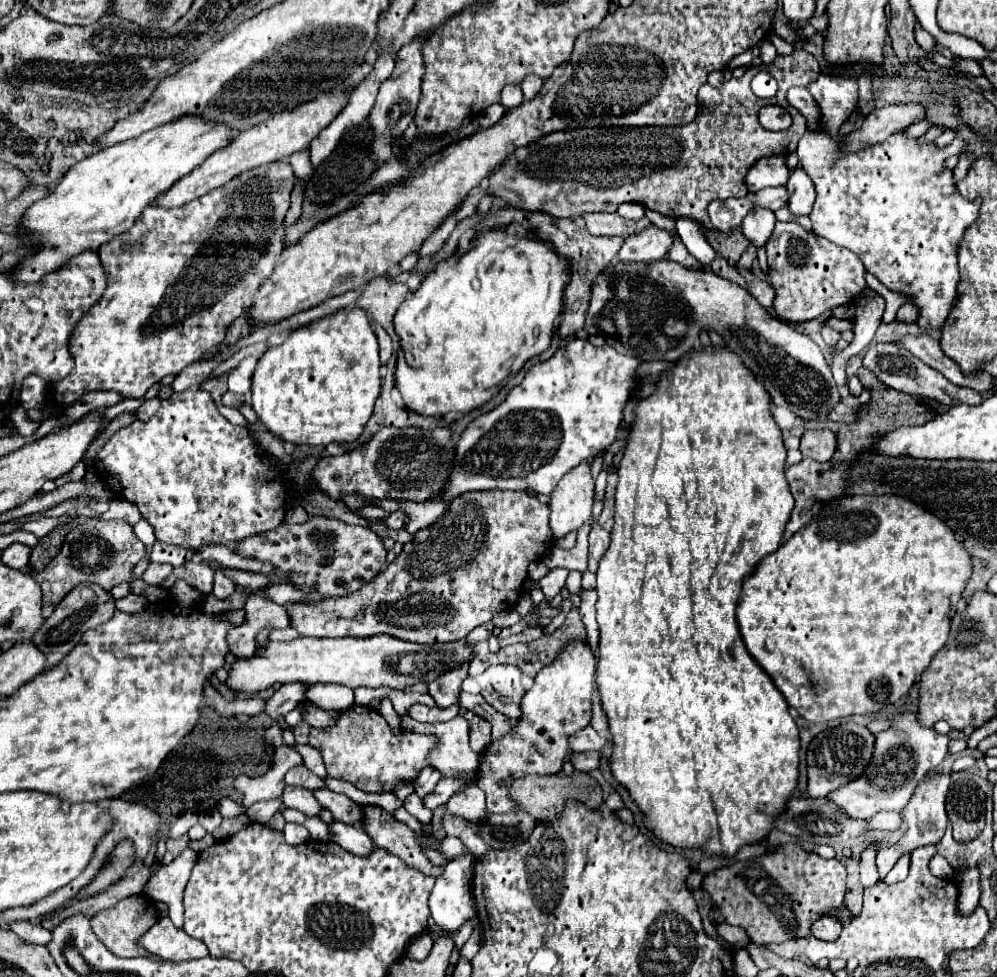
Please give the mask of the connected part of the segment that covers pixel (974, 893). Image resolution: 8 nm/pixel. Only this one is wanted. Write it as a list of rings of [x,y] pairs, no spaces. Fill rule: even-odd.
[[[972,867],[968,873],[958,873],[954,877],[954,881],[958,883],[958,891],[960,891],[958,909],[962,909],[962,913],[970,913],[980,901],[980,871],[978,871],[978,867]]]

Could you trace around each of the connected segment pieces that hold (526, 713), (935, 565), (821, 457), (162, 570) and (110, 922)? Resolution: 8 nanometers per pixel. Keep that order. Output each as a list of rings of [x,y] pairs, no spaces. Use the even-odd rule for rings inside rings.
[[[574,639],[564,645],[560,655],[540,669],[534,687],[522,699],[522,717],[512,735],[506,735],[486,747],[480,755],[478,787],[486,793],[490,813],[510,813],[516,809],[508,799],[508,787],[524,775],[550,775],[562,771],[564,755],[570,751],[568,737],[584,729],[592,719],[596,657],[586,639]]]
[[[898,495],[844,497],[840,501],[828,503],[808,525],[804,525],[786,543],[782,543],[778,551],[774,551],[756,565],[752,575],[744,579],[742,595],[736,607],[736,619],[746,649],[760,663],[760,667],[772,677],[776,687],[784,693],[788,705],[794,707],[806,721],[824,723],[830,719],[842,719],[850,715],[876,713],[880,711],[880,705],[888,707],[910,691],[916,677],[930,665],[932,657],[944,647],[948,639],[950,619],[956,613],[958,601],[970,575],[972,575],[972,557],[954,537],[954,531],[938,517],[924,511],[920,505]]]
[[[806,429],[800,441],[800,451],[814,461],[830,461],[836,451],[836,433],[830,429]]]
[[[150,563],[148,569],[142,573],[142,581],[146,581],[148,585],[160,585],[166,581],[166,577],[172,573],[172,565],[158,565],[158,563]]]
[[[132,895],[128,899],[122,899],[120,903],[116,903],[112,909],[106,909],[98,915],[94,915],[90,919],[90,927],[94,931],[94,935],[106,945],[106,949],[118,957],[150,957],[148,953],[144,953],[142,949],[138,949],[138,939],[142,937],[142,933],[146,933],[150,929],[150,925],[154,925],[158,921],[156,915],[156,905],[148,895]]]

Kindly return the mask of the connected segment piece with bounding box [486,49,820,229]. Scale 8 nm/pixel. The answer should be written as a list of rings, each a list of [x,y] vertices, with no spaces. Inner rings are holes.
[[[796,49],[792,55],[778,55],[770,65],[752,65],[744,71],[742,77],[732,77],[722,87],[702,85],[698,91],[698,115],[692,123],[680,127],[624,127],[624,129],[574,129],[566,133],[548,133],[542,141],[516,149],[494,173],[488,177],[486,193],[492,197],[504,199],[508,205],[514,205],[522,211],[542,211],[550,217],[580,217],[592,211],[614,213],[620,203],[638,203],[656,211],[664,217],[688,217],[698,221],[704,229],[710,229],[706,207],[714,199],[728,197],[746,197],[748,189],[744,177],[748,169],[762,157],[768,155],[790,155],[796,151],[800,137],[806,131],[806,119],[790,109],[794,123],[786,131],[766,131],[760,127],[758,111],[760,107],[772,103],[774,99],[786,101],[786,91],[790,87],[806,87],[820,75],[818,61],[804,49]],[[758,71],[770,73],[778,81],[778,91],[770,99],[756,97],[750,89],[750,81]]]

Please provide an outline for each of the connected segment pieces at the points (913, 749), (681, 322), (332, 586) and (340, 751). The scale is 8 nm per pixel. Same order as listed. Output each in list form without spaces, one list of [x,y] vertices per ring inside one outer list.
[[[904,713],[892,717],[892,727],[876,735],[876,749],[864,775],[854,783],[836,789],[828,795],[838,807],[842,807],[854,819],[868,819],[878,811],[902,811],[910,801],[916,785],[934,771],[948,753],[948,735],[940,735],[934,729],[926,729],[918,723],[916,713]]]
[[[670,259],[650,263],[610,261],[594,279],[584,329],[590,335],[602,335],[618,353],[644,361],[678,361],[694,349],[700,331],[710,333],[714,329],[726,341],[726,347],[738,353],[776,405],[808,421],[826,421],[832,405],[840,401],[832,371],[810,337],[768,313],[740,285],[712,271],[686,269]]]
[[[314,515],[298,525],[282,521],[278,529],[254,533],[238,541],[234,553],[256,561],[270,561],[270,565],[282,569],[282,573],[294,571],[294,581],[290,581],[290,585],[302,593],[316,591],[324,597],[337,598],[356,593],[362,585],[368,585],[378,573],[382,573],[382,569],[386,569],[388,555],[382,537],[372,529],[348,525],[328,515]]]
[[[352,705],[338,713],[334,725],[326,729],[310,727],[308,743],[322,753],[330,777],[346,779],[366,793],[390,793],[398,783],[414,781],[420,771],[430,765],[428,753],[438,745],[438,739],[410,731],[394,735],[378,711],[364,705]]]

